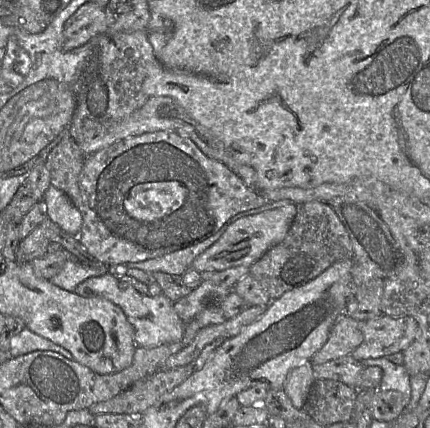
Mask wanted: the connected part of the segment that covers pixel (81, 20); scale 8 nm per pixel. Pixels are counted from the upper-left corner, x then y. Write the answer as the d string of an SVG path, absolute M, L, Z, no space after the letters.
M90 1L66 21L63 31L63 49L70 51L86 44L93 36L104 33L108 22L106 9Z

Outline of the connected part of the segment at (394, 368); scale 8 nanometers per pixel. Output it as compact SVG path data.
M386 357L364 359L362 365L377 366L383 371L383 377L378 387L380 391L395 390L402 394L407 405L411 397L410 375L403 365L393 364Z

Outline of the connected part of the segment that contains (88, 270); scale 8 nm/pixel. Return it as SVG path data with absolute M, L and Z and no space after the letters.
M68 260L61 270L49 280L56 286L75 292L77 286L86 279L107 273L110 268L101 263L86 263L84 261Z

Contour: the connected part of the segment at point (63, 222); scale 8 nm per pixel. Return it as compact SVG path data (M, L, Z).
M50 185L44 197L45 214L66 233L78 235L82 227L82 213L62 190Z

